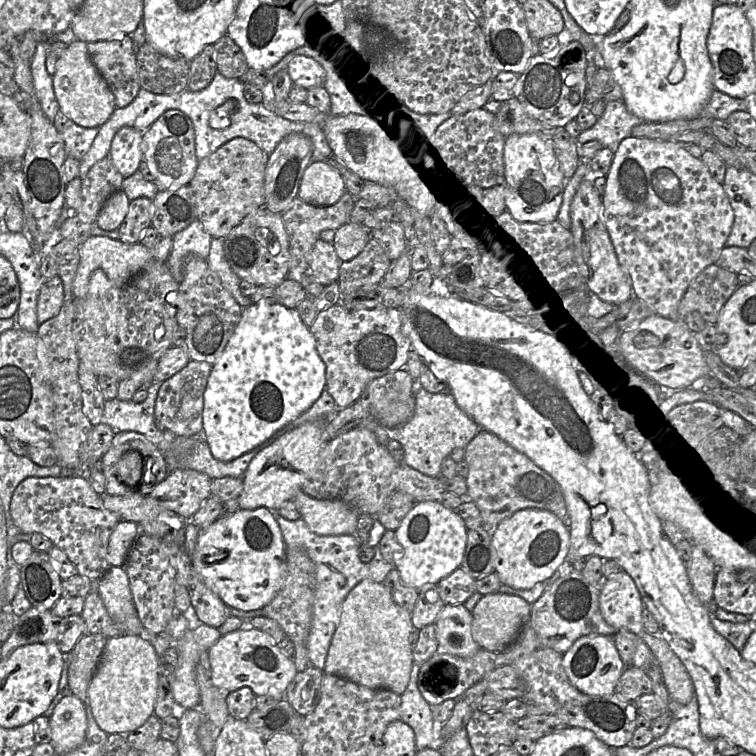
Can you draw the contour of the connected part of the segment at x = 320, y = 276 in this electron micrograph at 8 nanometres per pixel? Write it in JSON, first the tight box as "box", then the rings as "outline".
{"box":[308,239,342,285],"outline":[[[318,239],[308,254],[310,273],[323,285],[338,281],[342,260],[337,256],[333,243]]]}

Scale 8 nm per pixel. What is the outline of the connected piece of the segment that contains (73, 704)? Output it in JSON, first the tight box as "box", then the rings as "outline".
{"box":[49,693,87,755],"outline":[[[70,693],[49,717],[50,744],[59,755],[65,755],[85,741],[87,725],[86,705]]]}

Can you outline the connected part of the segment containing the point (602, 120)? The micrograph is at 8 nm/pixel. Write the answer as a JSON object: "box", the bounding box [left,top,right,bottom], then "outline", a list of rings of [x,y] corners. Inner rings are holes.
{"box":[577,100,646,152],"outline":[[[622,100],[608,101],[604,113],[591,128],[582,131],[577,141],[583,144],[597,140],[603,148],[610,148],[615,152],[616,146],[631,136],[632,128],[643,122],[646,121],[628,111]]]}

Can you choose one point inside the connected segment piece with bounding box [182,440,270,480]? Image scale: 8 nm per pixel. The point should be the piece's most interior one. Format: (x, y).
(200, 458)

